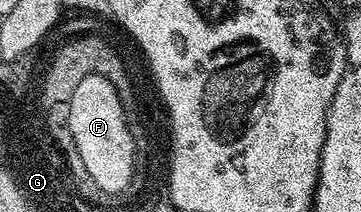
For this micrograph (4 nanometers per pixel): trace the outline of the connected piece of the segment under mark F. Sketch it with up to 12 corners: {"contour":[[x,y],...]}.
{"contour":[[104,76],[72,95],[72,140],[105,190],[130,178],[121,98]]}

